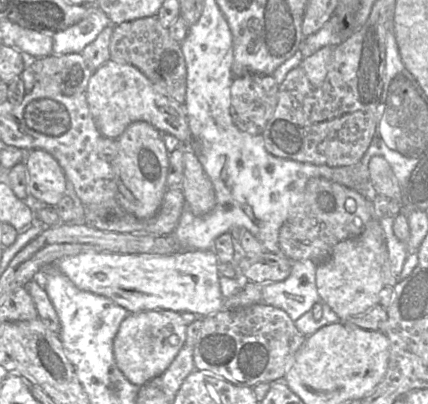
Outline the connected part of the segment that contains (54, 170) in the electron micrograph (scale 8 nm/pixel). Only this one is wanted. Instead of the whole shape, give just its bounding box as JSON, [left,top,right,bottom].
[25,149,66,206]

